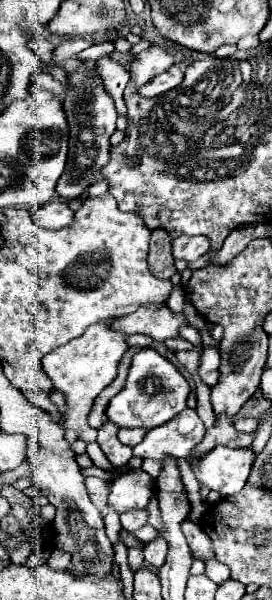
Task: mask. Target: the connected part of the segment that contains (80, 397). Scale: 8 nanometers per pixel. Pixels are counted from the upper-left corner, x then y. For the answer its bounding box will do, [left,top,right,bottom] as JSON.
[42,321,126,441]

